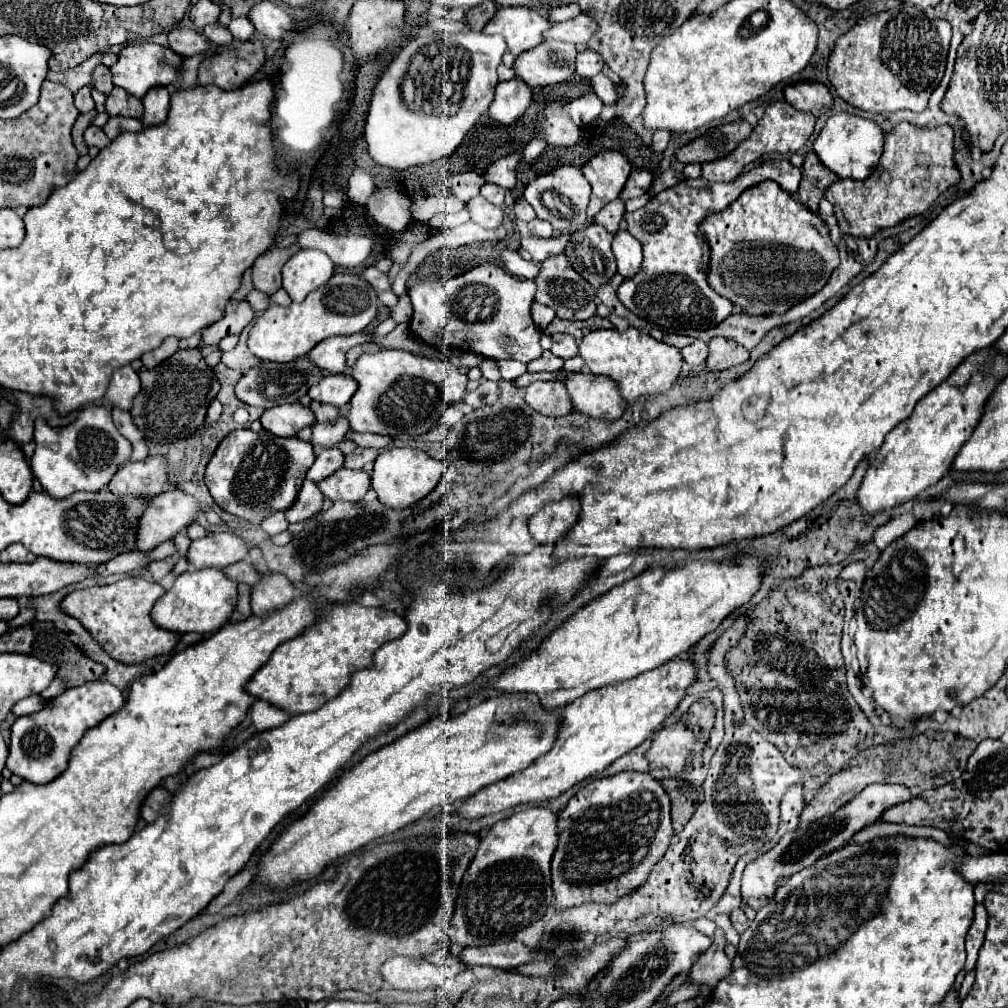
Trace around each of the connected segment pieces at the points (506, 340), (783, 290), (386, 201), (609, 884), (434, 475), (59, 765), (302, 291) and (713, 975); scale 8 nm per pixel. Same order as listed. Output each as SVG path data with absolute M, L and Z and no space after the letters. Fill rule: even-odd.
M482 263L464 275L446 279L446 281L426 281L416 283L408 289L408 297L414 307L414 315L410 321L410 331L432 347L448 347L460 351L472 351L488 359L516 359L520 363L530 363L542 355L540 335L542 331L532 321L530 305L534 301L536 283L512 277L504 269L494 263Z
M774 181L746 189L724 211L706 215L700 229L712 247L710 287L750 315L786 313L820 291L840 263L826 223ZM758 243L794 245L802 251L758 251Z
M384 187L370 195L366 209L376 223L386 225L392 231L402 231L412 219L410 205L412 201L402 191L396 187Z
M622 771L612 777L590 781L566 805L558 821L560 843L552 857L552 889L558 909L590 901L616 901L620 895L642 885L656 861L662 859L674 835L670 823L670 799L660 781L638 771Z
M392 447L378 455L374 463L374 471L372 471L372 487L378 493L380 503L384 503L386 507L392 507L392 509L410 507L418 503L422 497L426 497L438 485L444 469L446 469L444 461L430 457L428 453L420 449Z
M94 681L64 691L62 695L50 699L42 711L16 719L16 723L12 725L10 757L6 761L6 767L14 775L34 785L46 785L54 781L58 775L66 771L70 753L74 745L82 739L82 735L94 725L102 723L106 717L118 713L122 707L124 707L122 691L108 681Z
M302 249L282 269L282 287L292 301L302 301L310 291L324 285L336 267L332 259L320 249Z
M718 929L714 935L712 951L708 949L706 953L702 953L702 957L694 963L694 969L690 969L690 983L706 983L710 991L714 991L716 985L730 975L732 961L726 957L724 947L724 933Z

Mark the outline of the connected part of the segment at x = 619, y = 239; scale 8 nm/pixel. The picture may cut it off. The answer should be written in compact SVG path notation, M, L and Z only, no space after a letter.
M618 231L612 241L612 251L614 251L616 263L618 263L618 273L624 279L634 277L640 269L640 263L642 263L640 243L634 237L630 237L628 231Z

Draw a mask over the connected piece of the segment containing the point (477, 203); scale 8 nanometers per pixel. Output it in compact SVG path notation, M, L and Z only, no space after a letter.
M476 195L474 199L468 201L468 213L470 213L470 219L482 225L484 229L498 229L504 217L502 209L482 199L482 195Z

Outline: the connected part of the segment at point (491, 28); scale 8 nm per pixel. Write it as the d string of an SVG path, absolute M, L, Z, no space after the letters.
M500 7L494 19L484 27L488 35L502 35L508 43L508 51L504 55L504 65L512 69L518 55L528 49L534 49L544 41L542 33L550 27L550 21L536 11L526 7Z

